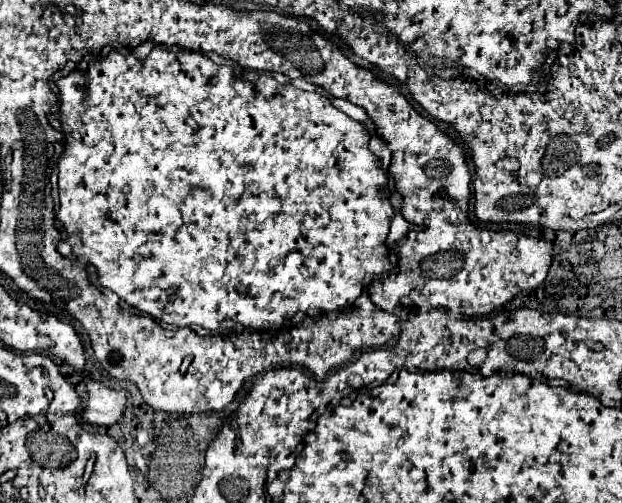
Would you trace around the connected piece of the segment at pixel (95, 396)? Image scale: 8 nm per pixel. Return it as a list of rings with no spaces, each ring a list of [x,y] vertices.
[[[86,380],[86,388],[88,388],[88,404],[82,410],[82,418],[96,426],[112,426],[114,422],[118,422],[126,404],[124,392],[110,390],[94,380]]]

